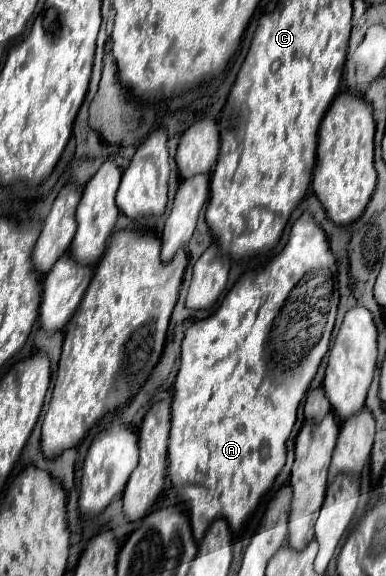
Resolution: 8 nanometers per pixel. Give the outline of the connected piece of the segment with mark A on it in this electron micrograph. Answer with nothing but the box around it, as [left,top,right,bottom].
[167,212,339,542]

